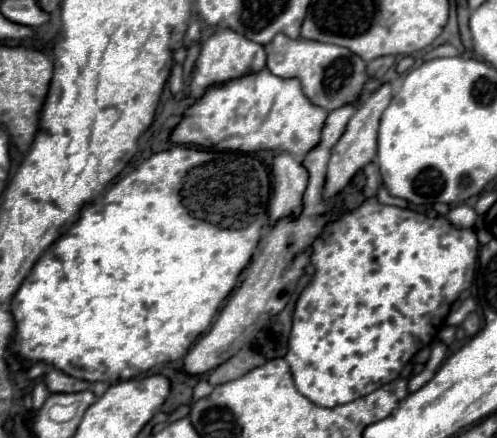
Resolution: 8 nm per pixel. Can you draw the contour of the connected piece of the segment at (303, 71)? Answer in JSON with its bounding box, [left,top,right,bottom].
[266,34,368,112]

